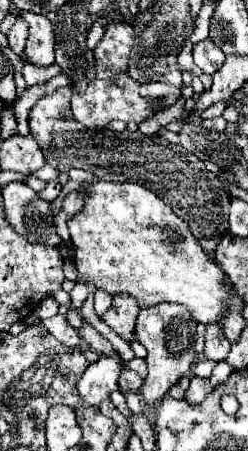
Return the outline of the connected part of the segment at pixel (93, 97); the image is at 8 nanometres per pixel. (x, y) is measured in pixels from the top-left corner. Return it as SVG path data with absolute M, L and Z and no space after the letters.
M115 22L109 24L105 30L103 40L95 48L95 66L97 66L97 78L87 86L83 94L73 94L71 98L71 110L75 118L85 124L87 128L103 128L111 120L123 120L123 122L143 122L151 118L159 106L159 100L165 100L169 106L181 98L181 88L171 84L139 84L131 80L127 74L127 54L133 48L133 28L127 22Z

